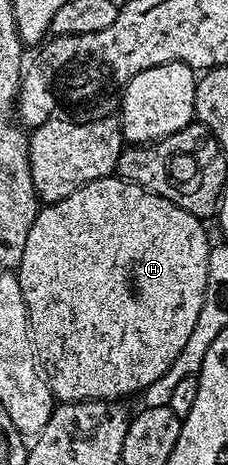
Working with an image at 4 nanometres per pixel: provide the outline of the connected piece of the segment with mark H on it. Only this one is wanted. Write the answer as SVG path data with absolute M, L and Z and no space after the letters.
M117 176L92 180L72 192L72 196L43 205L39 209L28 232L28 244L24 244L24 256L17 264L16 273L30 317L30 336L34 339L34 353L46 383L59 403L122 400L125 399L125 394L137 395L146 390L148 384L160 380L160 376L164 376L164 372L172 368L172 360L180 356L188 336L192 336L192 328L196 328L196 316L200 316L200 308L204 304L212 239L206 235L202 226L205 226L203 219L172 204L172 200L164 200L164 196L156 196L143 186L125 182Z

